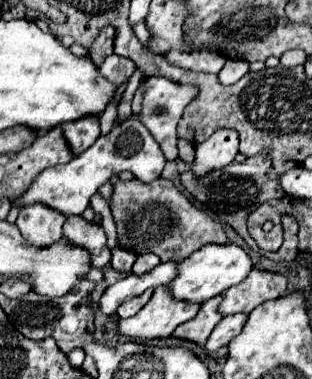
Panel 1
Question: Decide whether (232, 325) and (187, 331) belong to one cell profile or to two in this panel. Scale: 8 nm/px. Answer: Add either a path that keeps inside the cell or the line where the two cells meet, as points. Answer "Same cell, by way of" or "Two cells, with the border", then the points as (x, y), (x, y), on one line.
Two cells, with the border (204, 346), (210, 333), (213, 333), (216, 325), (223, 318)

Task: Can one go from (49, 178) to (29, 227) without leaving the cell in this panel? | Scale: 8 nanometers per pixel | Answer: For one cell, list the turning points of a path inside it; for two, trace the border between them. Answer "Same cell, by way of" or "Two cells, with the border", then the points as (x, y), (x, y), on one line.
Two cells, with the border (21, 208), (41, 203), (59, 211), (67, 218)

